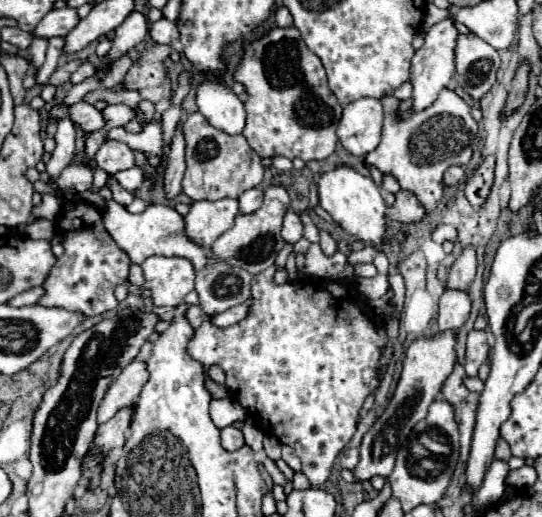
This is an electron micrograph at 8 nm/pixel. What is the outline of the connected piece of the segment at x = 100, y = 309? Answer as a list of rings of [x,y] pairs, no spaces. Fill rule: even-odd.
[[[66,202],[62,214],[58,216],[58,228],[66,230],[64,232],[64,256],[60,256],[54,264],[54,270],[50,270],[46,282],[42,284],[46,290],[46,296],[38,300],[40,306],[62,306],[66,310],[76,310],[82,312],[86,316],[94,316],[94,314],[104,314],[112,308],[118,306],[118,300],[114,296],[114,288],[128,278],[128,268],[130,268],[130,260],[126,258],[126,254],[122,254],[122,250],[118,250],[116,242],[110,238],[110,234],[106,234],[104,222],[102,222],[104,214],[100,208],[96,208],[94,204],[86,204],[86,202]]]

